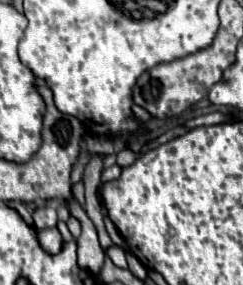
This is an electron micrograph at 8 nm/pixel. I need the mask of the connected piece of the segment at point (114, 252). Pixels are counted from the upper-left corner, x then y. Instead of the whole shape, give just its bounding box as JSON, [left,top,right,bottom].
[107,245,127,267]

